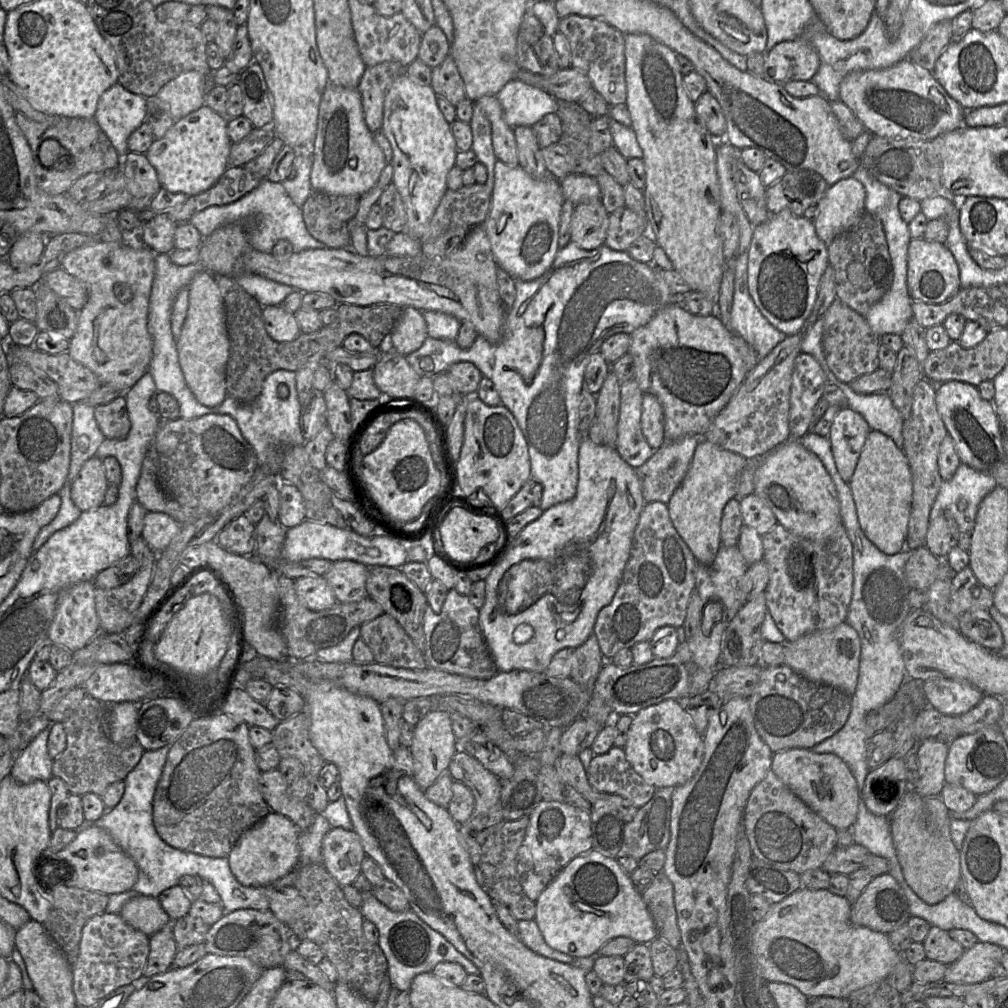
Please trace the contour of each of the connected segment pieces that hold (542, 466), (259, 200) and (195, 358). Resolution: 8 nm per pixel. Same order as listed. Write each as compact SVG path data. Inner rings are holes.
M570 242L557 251L553 263L540 277L530 281L515 279L515 288L515 301L512 309L506 314L502 326L502 339L498 343L491 343L486 338L478 335L470 348L461 349L455 342L428 337L423 345L418 350L407 355L406 359L420 377L433 378L442 372L446 372L448 367L452 364L458 362L471 362L481 371L483 377L489 378L493 382L501 398L501 405L505 406L512 413L525 437L529 452L531 478L542 486L542 499L539 508L545 511L556 504L572 500L577 492L578 452L581 440L578 432L578 408L583 388L584 371L590 356L598 352L601 344L611 335L616 333L630 335L634 330L645 325L660 308L676 301L675 295L669 290L667 284L659 275L658 269L656 269L654 265L636 261L627 251L616 251L605 244L594 250L584 250Z
M268 179L261 180L256 188L239 200L226 205L208 207L194 214L188 222L202 237L209 236L214 230L226 224L243 224L251 247L264 253L272 253L273 247L281 239L289 241L294 252L328 248L308 232L302 208L293 202L281 182L271 182Z
M209 271L198 272L188 286L188 299L187 315L176 339L178 360L185 382L197 401L206 407L215 407L228 396L225 375L229 338L223 297L214 274Z

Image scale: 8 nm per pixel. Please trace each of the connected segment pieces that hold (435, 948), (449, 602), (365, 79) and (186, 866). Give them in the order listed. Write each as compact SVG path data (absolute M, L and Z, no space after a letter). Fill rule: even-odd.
M362 893L363 903L358 908L365 920L371 921L379 931L377 944L387 960L387 976L391 986L399 992L409 991L413 979L422 973L431 972L441 962L457 963L468 975L480 975L479 969L439 932L424 923L411 909L394 912L377 900L373 893ZM445 946L445 954L439 953L439 947Z
M455 589L448 590L440 613L426 608L423 632L427 667L480 680L488 680L499 672L481 630L479 611Z
M386 61L367 67L361 77L356 88L362 98L365 123L373 134L382 127L387 91L392 83L406 72L407 67L399 62Z
M164 746L157 750L145 750L139 763L124 779L125 791L120 802L112 809L106 809L105 813L94 822L107 831L136 863L138 880L133 890L137 894L157 898L164 890L178 885L182 876L197 875L214 886L225 912L231 913L240 909L269 910L271 893L282 887L294 886L298 867L267 885L246 887L240 884L231 872L227 857L213 858L181 851L168 845L158 835L153 823L153 799L169 749L170 746Z

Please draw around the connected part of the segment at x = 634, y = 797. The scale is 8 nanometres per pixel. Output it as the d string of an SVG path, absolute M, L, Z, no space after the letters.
M612 746L608 752L594 755L587 777L595 790L621 796L637 808L647 804L657 791L633 769L621 747Z

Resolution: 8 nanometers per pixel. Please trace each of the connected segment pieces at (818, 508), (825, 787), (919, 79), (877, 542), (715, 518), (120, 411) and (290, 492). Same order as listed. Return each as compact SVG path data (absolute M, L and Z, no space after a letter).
M790 438L764 456L755 474L754 487L754 493L770 507L777 523L797 536L812 541L820 541L828 538L842 525L834 482L821 460L814 453L807 450L799 439Z
M805 748L787 749L773 754L770 770L836 830L852 828L857 818L860 793L849 767L838 756L818 754Z
M909 58L886 69L849 73L840 84L839 95L840 100L850 108L866 130L879 137L900 140L933 140L965 124L967 110L945 91L933 71L920 67Z
M870 430L849 481L859 524L866 537L884 554L894 555L906 548L912 506L913 483L903 450L885 434Z
M701 439L689 469L667 504L669 517L699 565L710 565L721 547L720 523L723 509L737 495L738 479L747 459Z
M124 395L94 409L94 418L101 433L107 439L123 439L130 430L130 421Z
M279 482L279 499L278 522L283 528L295 527L305 520L304 501L293 484Z

